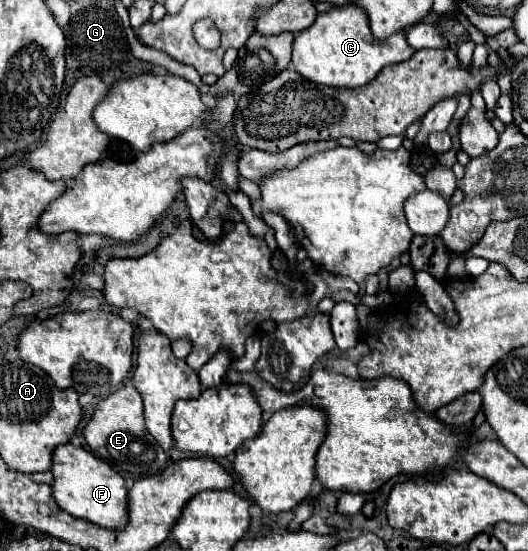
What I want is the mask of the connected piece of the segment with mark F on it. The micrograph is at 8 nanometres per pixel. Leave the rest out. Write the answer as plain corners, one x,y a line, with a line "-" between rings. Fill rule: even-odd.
73,444
57,446
53,452
53,498
61,510
69,512
75,518
83,518
95,526
107,530
125,528
129,522
127,512
127,486
119,472
115,472
105,460
87,452
85,448
75,448

